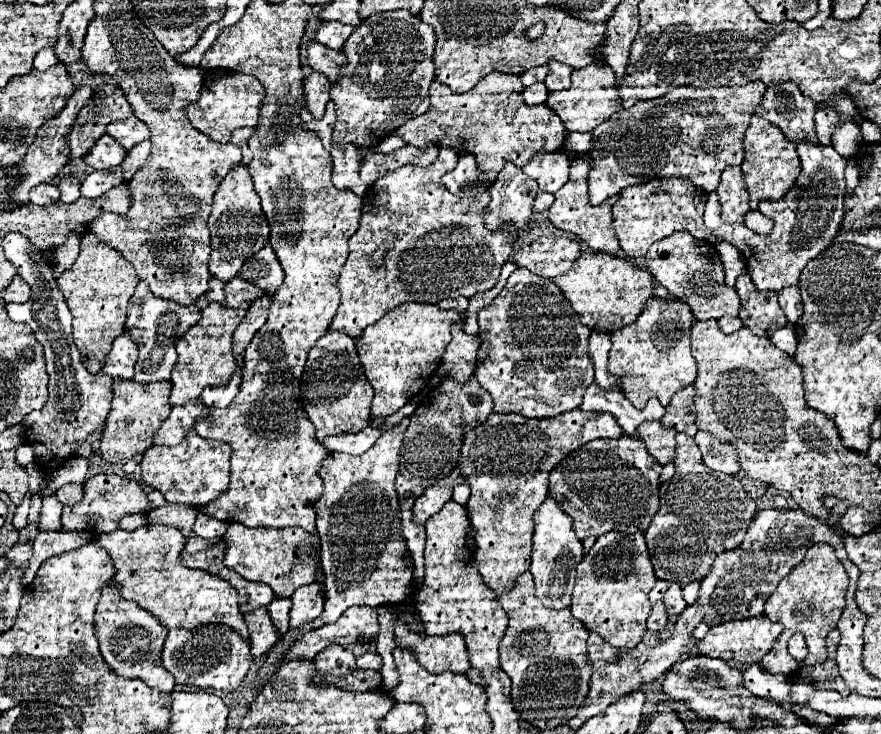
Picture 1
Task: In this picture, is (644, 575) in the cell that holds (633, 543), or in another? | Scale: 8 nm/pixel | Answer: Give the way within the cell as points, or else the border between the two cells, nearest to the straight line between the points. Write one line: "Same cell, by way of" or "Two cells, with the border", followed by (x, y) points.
Same cell, by way of (626, 564)

